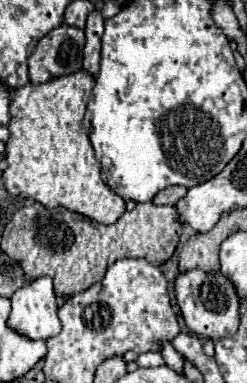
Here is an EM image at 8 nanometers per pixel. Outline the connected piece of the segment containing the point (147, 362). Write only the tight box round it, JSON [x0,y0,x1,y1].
[137,351,165,367]

